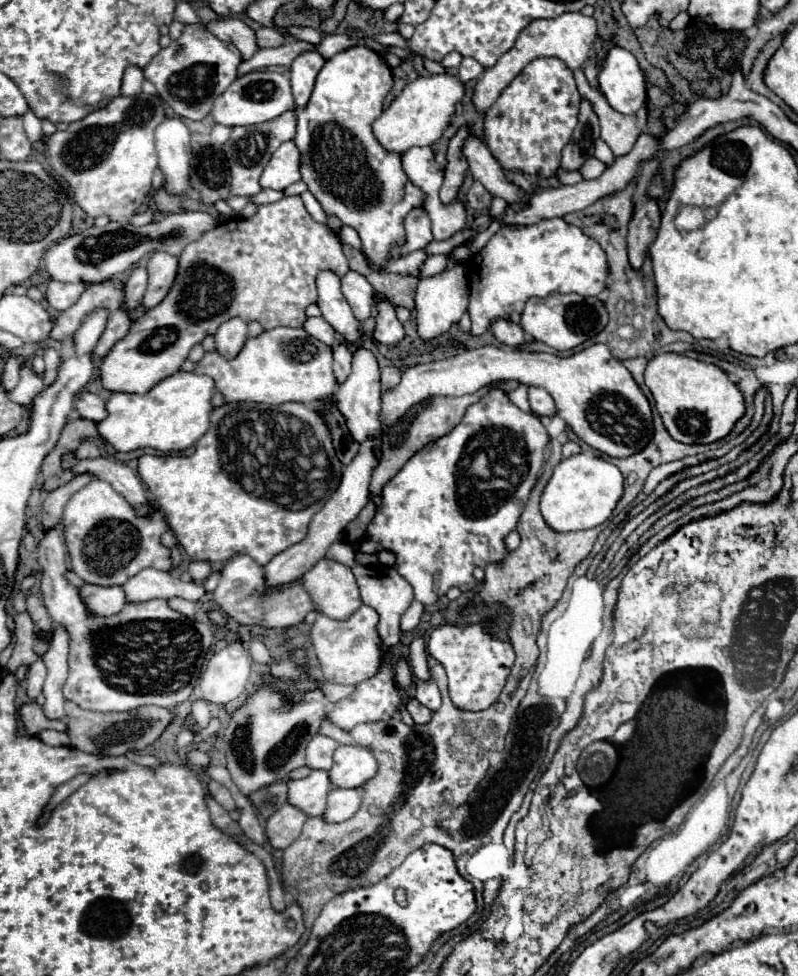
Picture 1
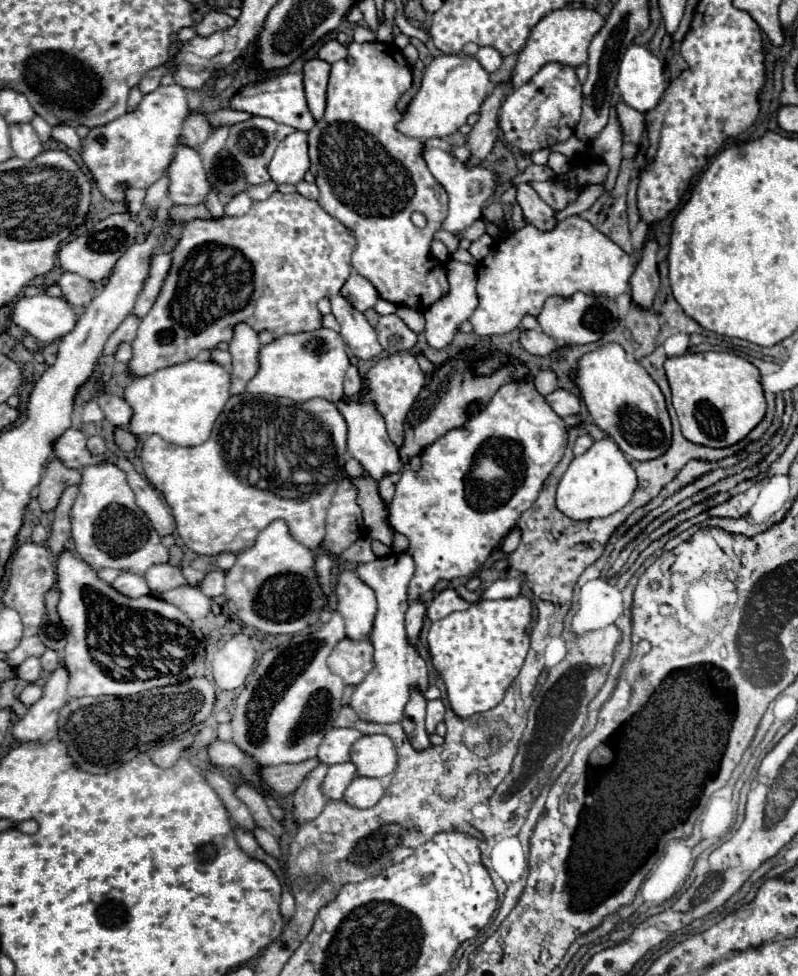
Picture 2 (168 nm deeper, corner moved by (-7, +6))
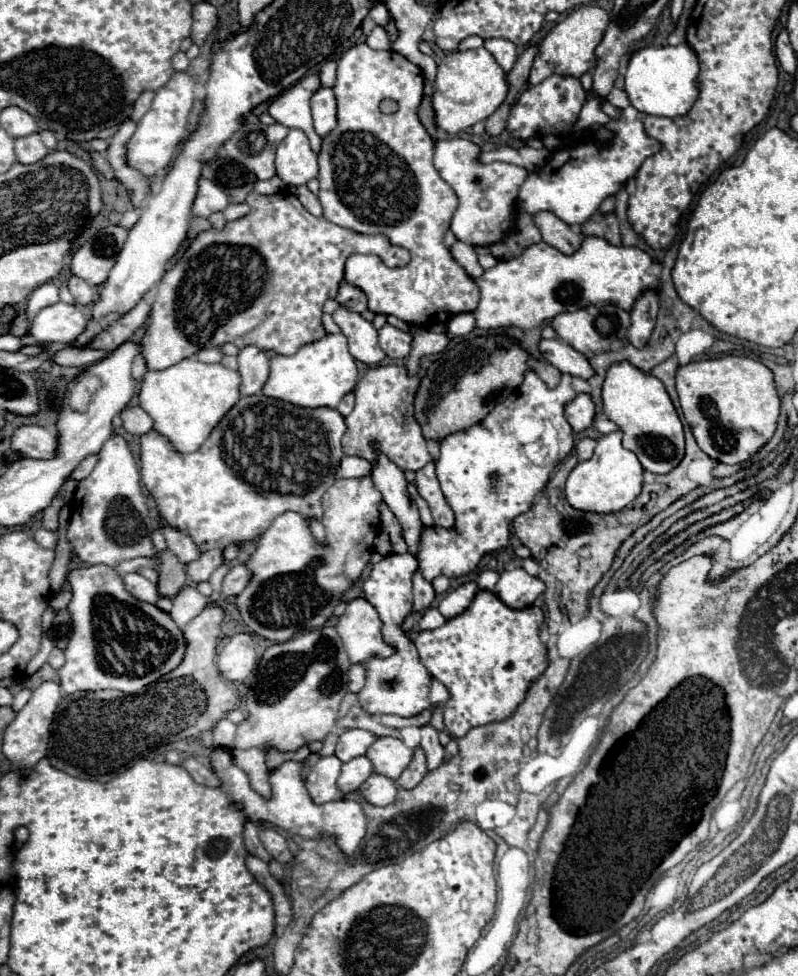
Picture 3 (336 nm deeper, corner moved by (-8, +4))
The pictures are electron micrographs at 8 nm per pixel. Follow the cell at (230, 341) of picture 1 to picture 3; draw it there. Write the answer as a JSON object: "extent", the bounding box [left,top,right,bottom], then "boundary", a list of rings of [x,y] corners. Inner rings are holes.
{"extent":[237,346,269,396],"boundary":[[[245,346],[237,354],[241,374],[241,396],[253,396],[261,392],[269,376],[269,358],[257,346]]]}

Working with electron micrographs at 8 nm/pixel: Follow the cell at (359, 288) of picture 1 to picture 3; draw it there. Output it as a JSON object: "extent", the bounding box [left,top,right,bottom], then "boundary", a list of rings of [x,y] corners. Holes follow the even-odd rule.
{"extent":[337,282,367,312],"boundary":[[[343,282],[341,288],[339,288],[339,294],[337,294],[337,302],[353,312],[363,312],[367,308],[367,298],[365,298],[365,292],[353,284],[347,284]]]}

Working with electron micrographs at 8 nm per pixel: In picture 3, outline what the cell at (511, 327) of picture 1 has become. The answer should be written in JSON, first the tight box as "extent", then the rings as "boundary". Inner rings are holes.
{"extent":[539,340,593,380],"boundary":[[[541,340],[539,350],[541,350],[541,356],[549,364],[559,368],[561,372],[569,372],[571,376],[579,376],[583,380],[593,376],[593,368],[589,366],[587,358],[583,354],[579,354],[567,342],[561,342],[561,340]]]}

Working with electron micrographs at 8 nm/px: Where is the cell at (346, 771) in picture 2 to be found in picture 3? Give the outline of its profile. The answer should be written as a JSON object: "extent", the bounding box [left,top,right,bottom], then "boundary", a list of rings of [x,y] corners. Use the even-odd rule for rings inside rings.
{"extent":[337,756,373,794],"boundary":[[[365,756],[353,758],[351,762],[345,762],[341,768],[341,774],[337,778],[337,788],[347,794],[347,792],[355,792],[361,782],[365,782],[365,778],[369,778],[369,774],[373,774],[373,766]]]}

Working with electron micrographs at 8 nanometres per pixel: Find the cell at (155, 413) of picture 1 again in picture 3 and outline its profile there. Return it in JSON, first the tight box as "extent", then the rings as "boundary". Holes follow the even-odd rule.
{"extent":[139,358,241,452],"boundary":[[[185,358],[171,368],[145,372],[139,388],[139,406],[153,418],[153,430],[163,434],[179,452],[195,452],[241,398],[239,384],[241,376],[235,370]]]}

